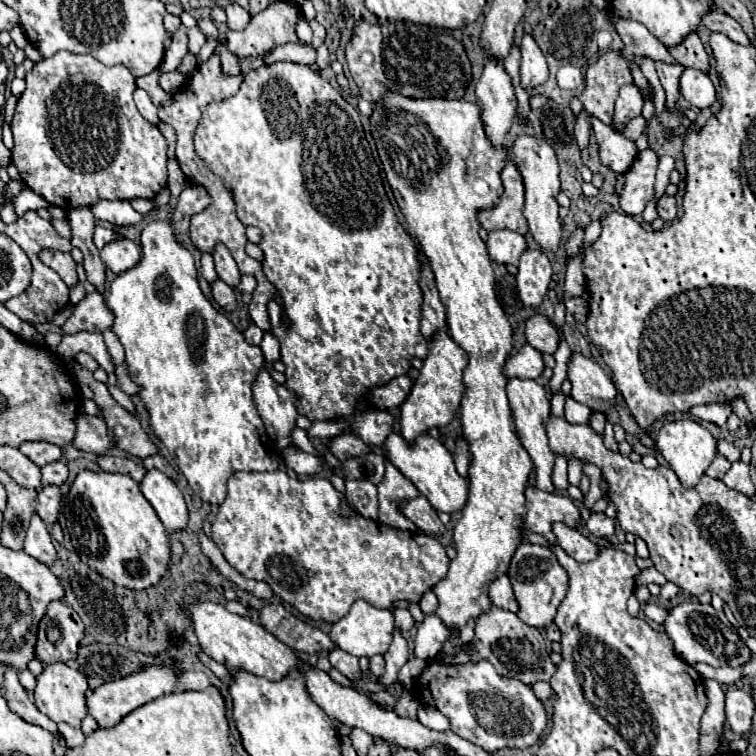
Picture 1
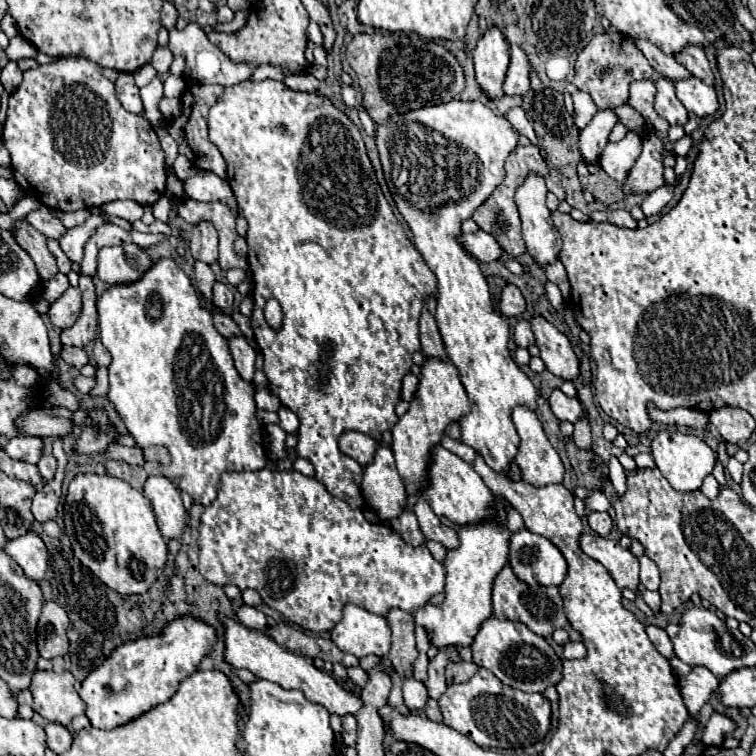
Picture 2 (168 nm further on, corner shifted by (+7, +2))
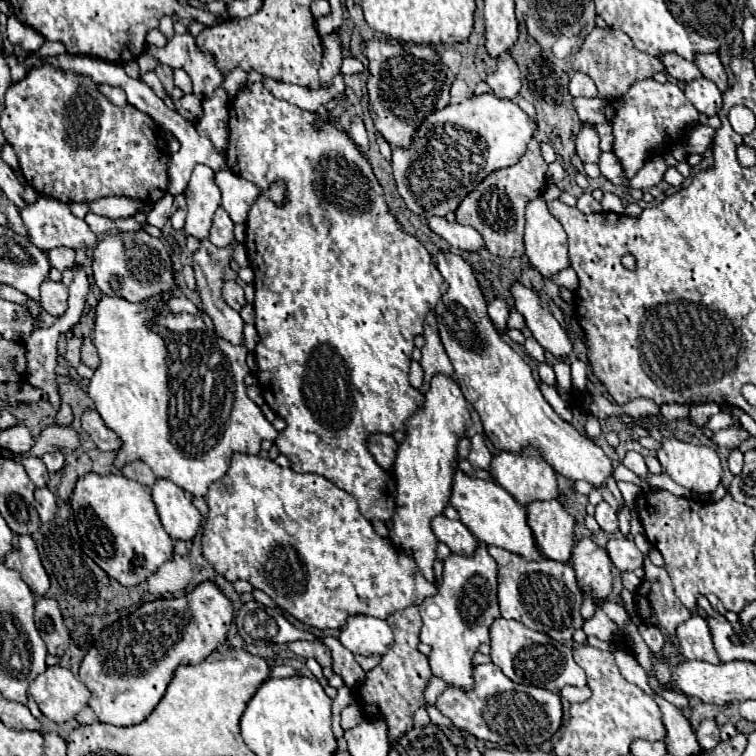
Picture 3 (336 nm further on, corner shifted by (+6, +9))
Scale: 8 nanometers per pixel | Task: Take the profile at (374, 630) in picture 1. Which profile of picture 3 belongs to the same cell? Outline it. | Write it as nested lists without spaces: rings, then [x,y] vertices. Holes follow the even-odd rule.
[[[352,616],[348,618],[346,626],[340,630],[340,642],[352,654],[382,656],[394,644],[394,636],[386,620],[372,616]]]

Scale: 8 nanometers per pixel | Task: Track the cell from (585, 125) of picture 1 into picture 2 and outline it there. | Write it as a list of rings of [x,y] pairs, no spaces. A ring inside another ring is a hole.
[[[573,89],[571,95],[573,95],[573,103],[575,103],[575,115],[573,115],[575,125],[579,129],[583,129],[593,119],[593,115],[597,113],[597,107],[595,107],[593,99],[589,99],[589,95],[585,95],[583,91]]]

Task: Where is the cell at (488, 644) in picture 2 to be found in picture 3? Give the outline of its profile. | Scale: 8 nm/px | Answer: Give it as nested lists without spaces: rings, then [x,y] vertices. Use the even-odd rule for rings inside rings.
[[[498,618],[490,628],[490,658],[514,682],[560,692],[564,686],[586,686],[584,670],[574,662],[572,650],[542,632],[526,628],[518,620]]]

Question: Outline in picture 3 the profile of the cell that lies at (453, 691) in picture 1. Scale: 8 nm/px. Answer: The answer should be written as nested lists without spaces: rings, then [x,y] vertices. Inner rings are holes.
[[[492,662],[476,666],[474,680],[474,692],[458,692],[458,688],[446,688],[436,702],[436,708],[458,728],[468,730],[478,740],[496,742],[500,746],[514,744],[518,748],[540,746],[558,732],[562,724],[562,702],[558,694],[536,686],[516,684]]]

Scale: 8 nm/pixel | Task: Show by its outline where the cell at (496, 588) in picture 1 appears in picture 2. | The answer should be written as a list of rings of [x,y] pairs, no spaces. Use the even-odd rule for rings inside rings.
[[[505,565],[499,575],[495,577],[493,583],[493,615],[497,619],[511,619],[511,621],[521,621],[525,623],[533,633],[541,637],[551,637],[551,633],[559,627],[569,627],[565,613],[563,613],[563,603],[559,597],[557,587],[529,587],[521,583],[509,565]]]

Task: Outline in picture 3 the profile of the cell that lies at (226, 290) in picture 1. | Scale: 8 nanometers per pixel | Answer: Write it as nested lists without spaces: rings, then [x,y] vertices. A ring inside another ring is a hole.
[[[224,282],[224,288],[222,288],[222,296],[224,300],[234,308],[234,310],[242,310],[242,306],[246,304],[244,300],[244,290],[242,286],[238,286],[236,282]]]

